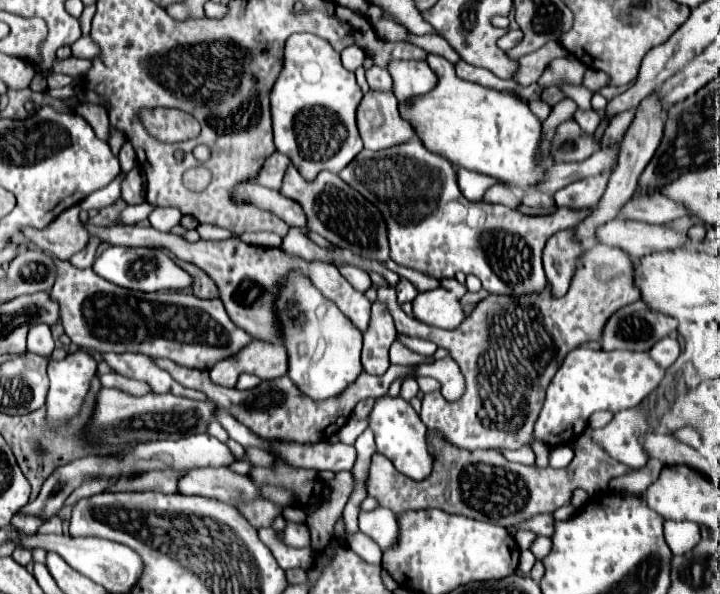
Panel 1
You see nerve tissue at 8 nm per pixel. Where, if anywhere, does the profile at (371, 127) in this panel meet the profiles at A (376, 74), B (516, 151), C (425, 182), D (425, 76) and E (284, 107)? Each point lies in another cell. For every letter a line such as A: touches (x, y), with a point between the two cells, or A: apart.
A: touches (380, 89)
B: touches (406, 120)
C: touches (388, 147)
D: touches (394, 95)
E: touches (356, 123)

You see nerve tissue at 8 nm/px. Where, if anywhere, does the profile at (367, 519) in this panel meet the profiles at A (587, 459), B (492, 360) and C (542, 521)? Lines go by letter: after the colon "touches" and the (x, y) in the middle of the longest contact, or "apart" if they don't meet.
A: touches (389, 509)
B: apart
C: apart

